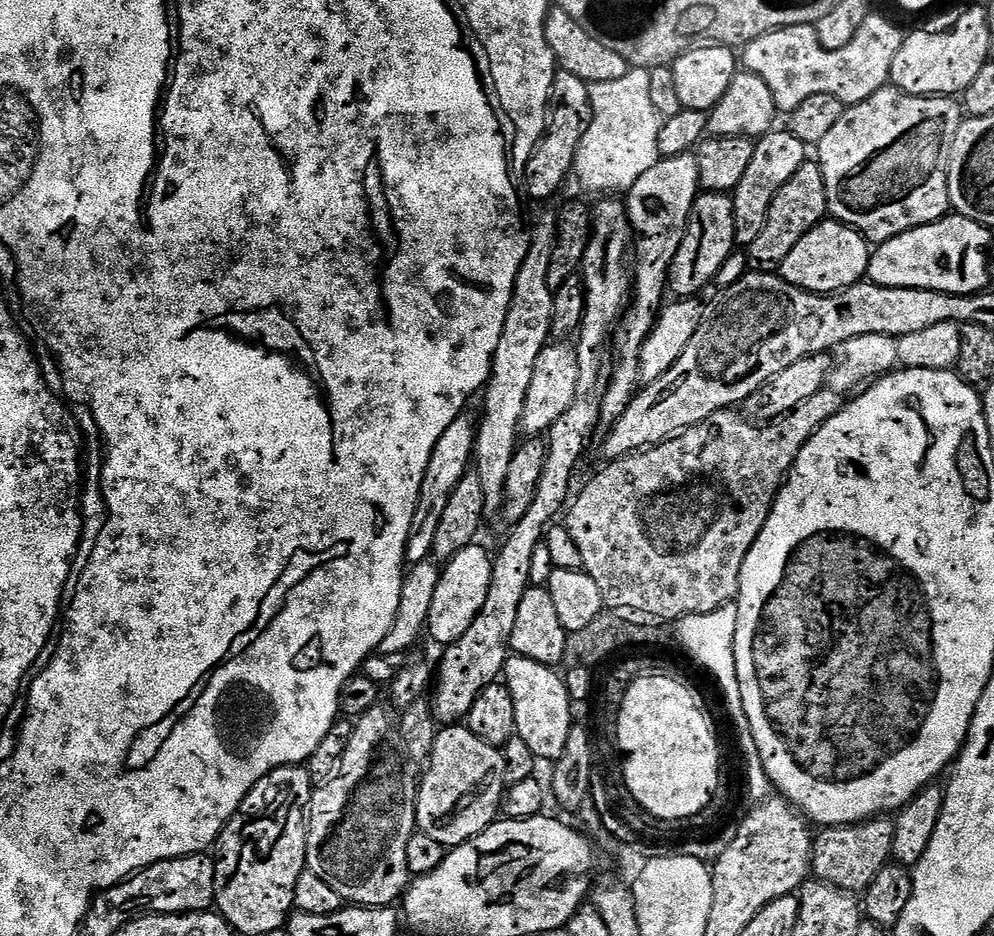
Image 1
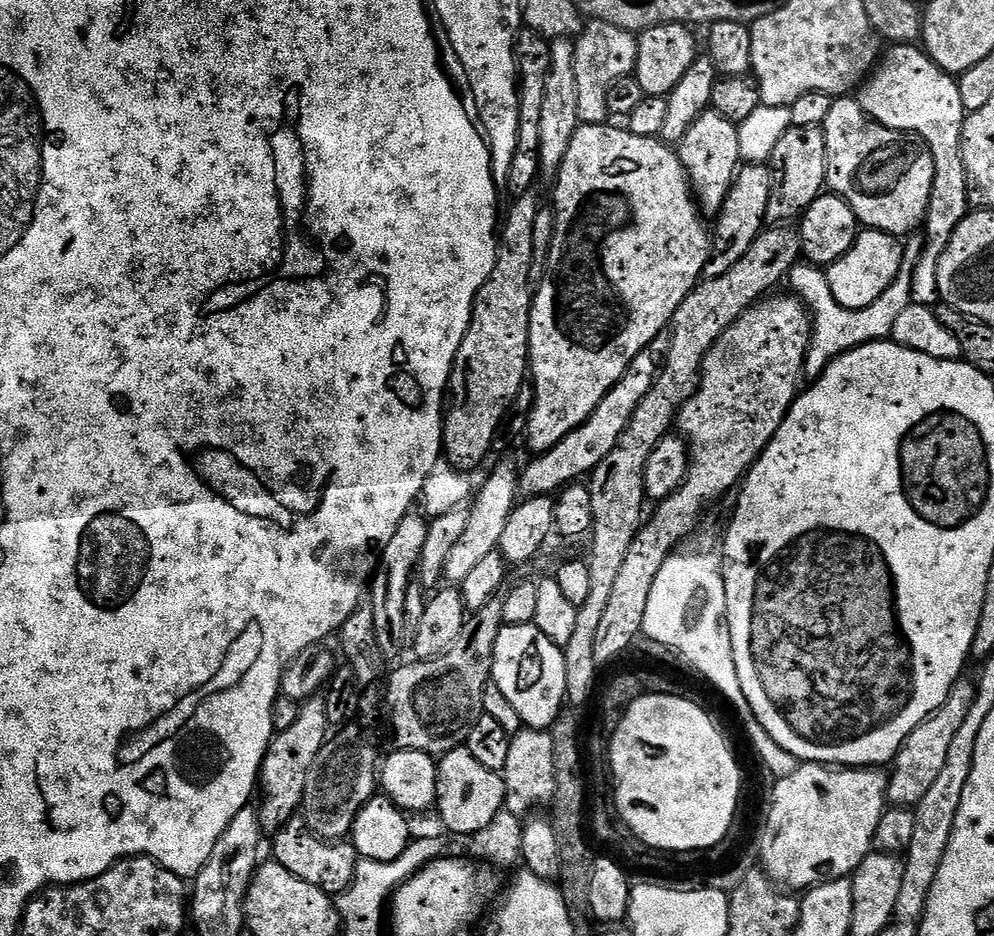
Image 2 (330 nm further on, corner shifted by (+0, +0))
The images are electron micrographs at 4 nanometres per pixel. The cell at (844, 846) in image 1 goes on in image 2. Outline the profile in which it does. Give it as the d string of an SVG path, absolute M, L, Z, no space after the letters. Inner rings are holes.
M961 678L950 690L946 702L938 706L938 710L932 716L914 726L902 742L896 759L890 768L888 777L888 798L887 803L892 806L914 806L922 802L922 798L930 791L930 785L938 778L938 773L944 769L946 754L950 745L954 742L954 734L958 734L962 722L966 722L966 714L970 714L970 706L974 706L976 697L975 679Z

